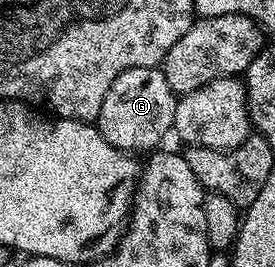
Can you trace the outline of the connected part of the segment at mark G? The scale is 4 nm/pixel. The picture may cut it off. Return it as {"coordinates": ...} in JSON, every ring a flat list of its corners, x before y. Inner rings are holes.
{"coordinates":[[159,66,129,68,121,72,121,76,113,80,109,92,105,92,105,100,101,104,101,112,97,119,101,136,113,148,124,152,154,151,158,147,155,145,166,134,172,133,176,101,176,95,171,93]]}

